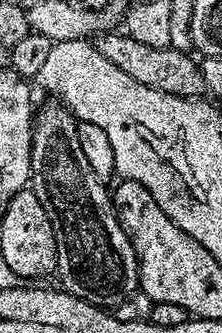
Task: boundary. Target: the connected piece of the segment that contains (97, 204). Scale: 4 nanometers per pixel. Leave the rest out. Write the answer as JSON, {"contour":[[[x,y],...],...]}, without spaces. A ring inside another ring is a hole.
{"contour":[[[51,101],[55,103],[47,103],[43,108],[36,110],[33,115],[33,130],[31,132],[31,181],[30,190],[37,193],[37,201],[41,201],[41,205],[45,205],[45,213],[49,213],[49,221],[53,225],[53,233],[57,241],[57,257],[55,258],[55,271],[61,282],[62,290],[68,291],[73,297],[81,297],[81,301],[89,301],[94,307],[102,307],[104,309],[114,309],[117,305],[121,305],[121,301],[130,299],[136,291],[140,290],[139,286],[139,262],[135,256],[135,250],[131,244],[131,239],[127,235],[127,230],[119,224],[119,218],[115,215],[115,204],[109,191],[106,191],[104,184],[93,173],[93,169],[89,169],[89,161],[85,161],[85,153],[81,153],[79,148],[79,135],[77,132],[77,120],[62,102]]]}

